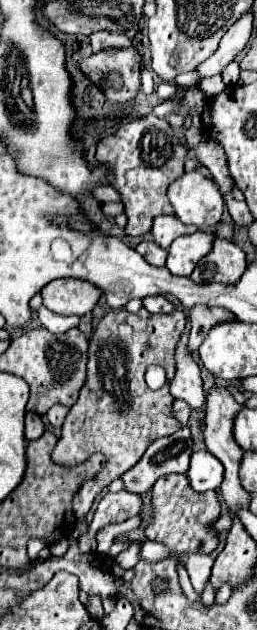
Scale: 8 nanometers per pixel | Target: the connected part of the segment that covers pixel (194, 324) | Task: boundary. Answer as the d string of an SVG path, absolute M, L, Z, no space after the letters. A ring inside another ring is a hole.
M193 306L189 308L189 342L187 342L187 352L193 354L201 340L205 338L205 332L209 332L209 328L213 328L213 324L225 322L225 320L233 320L235 316L225 310L225 308L217 308L217 306Z

